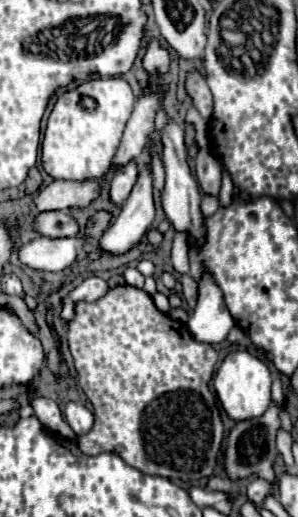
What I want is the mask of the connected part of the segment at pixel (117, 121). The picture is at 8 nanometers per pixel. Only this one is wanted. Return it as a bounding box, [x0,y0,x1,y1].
[41,78,135,180]

